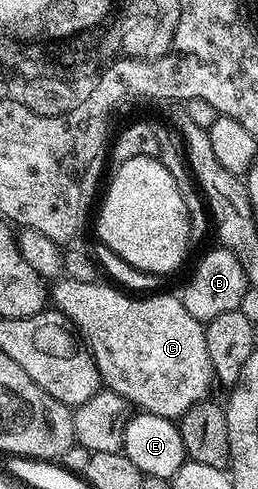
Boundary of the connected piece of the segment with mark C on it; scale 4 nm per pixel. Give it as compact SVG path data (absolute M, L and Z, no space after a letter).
M68 277L56 281L53 286L54 309L61 311L81 335L97 364L99 377L106 389L117 392L140 411L172 420L182 418L190 406L208 397L207 389L213 386L204 323L196 320L185 308L182 297L175 295L174 298L171 294L160 292L150 296L132 296L114 285L102 286L101 282L82 282Z

